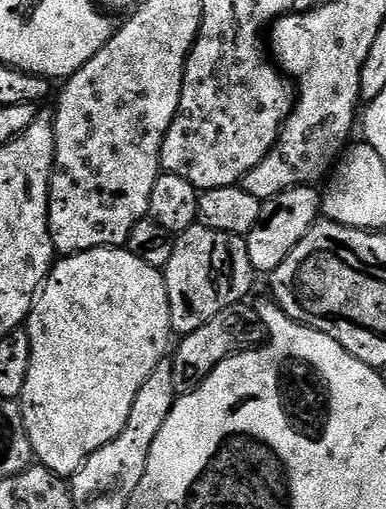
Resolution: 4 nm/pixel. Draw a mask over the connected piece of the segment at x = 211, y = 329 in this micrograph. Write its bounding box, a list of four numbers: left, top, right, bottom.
[172,301,268,396]

